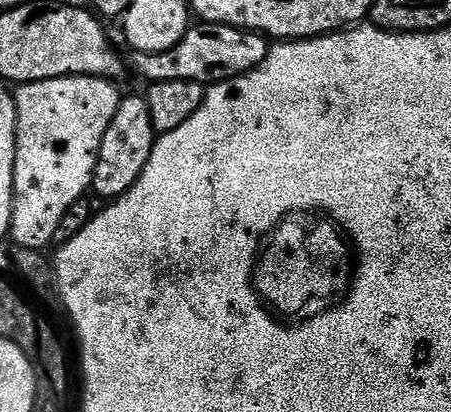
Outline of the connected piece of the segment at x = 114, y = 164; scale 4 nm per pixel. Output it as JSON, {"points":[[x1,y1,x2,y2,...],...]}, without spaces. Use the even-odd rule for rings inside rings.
{"points":[[139,93,122,97,119,108,115,112,115,120,107,127,103,135,103,144,99,148,99,160,93,173,92,193,104,200,116,200,123,197,139,180,143,168,147,168,147,160,151,160,151,152,155,141,155,131,151,124,151,112,144,97]]}

